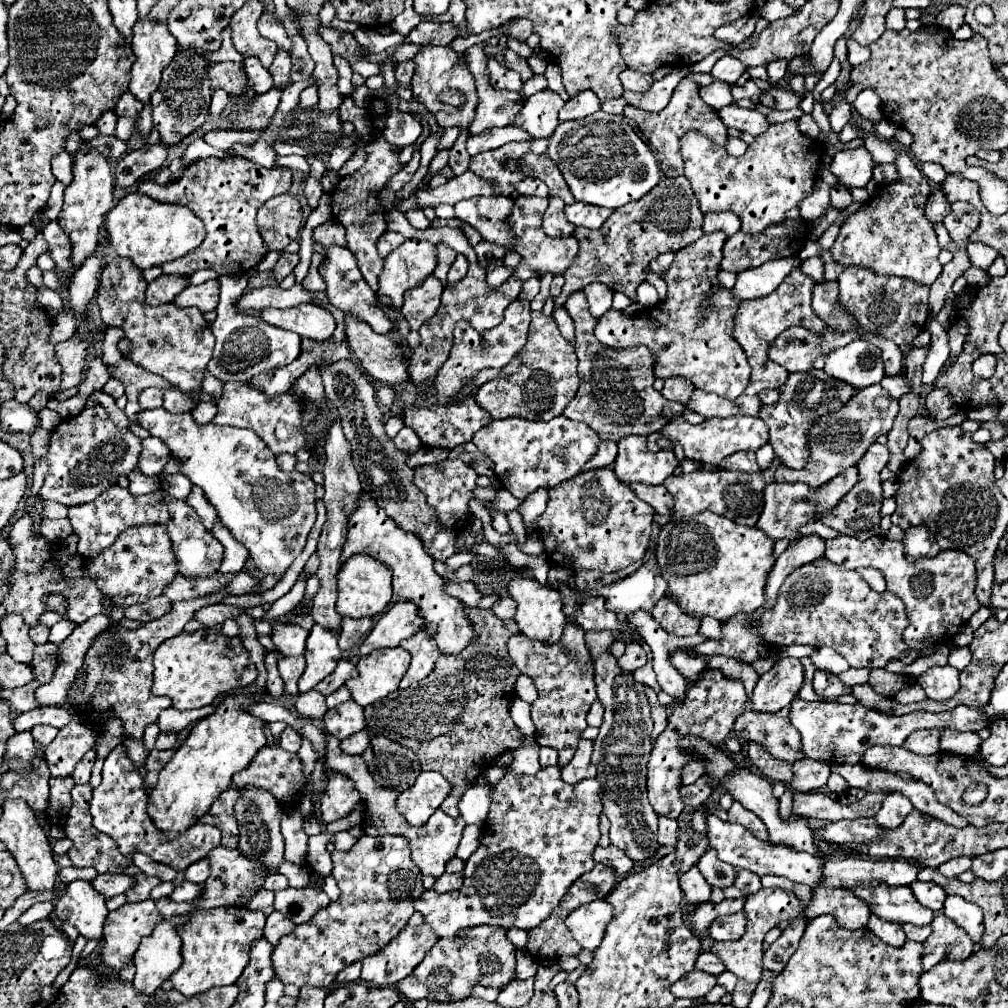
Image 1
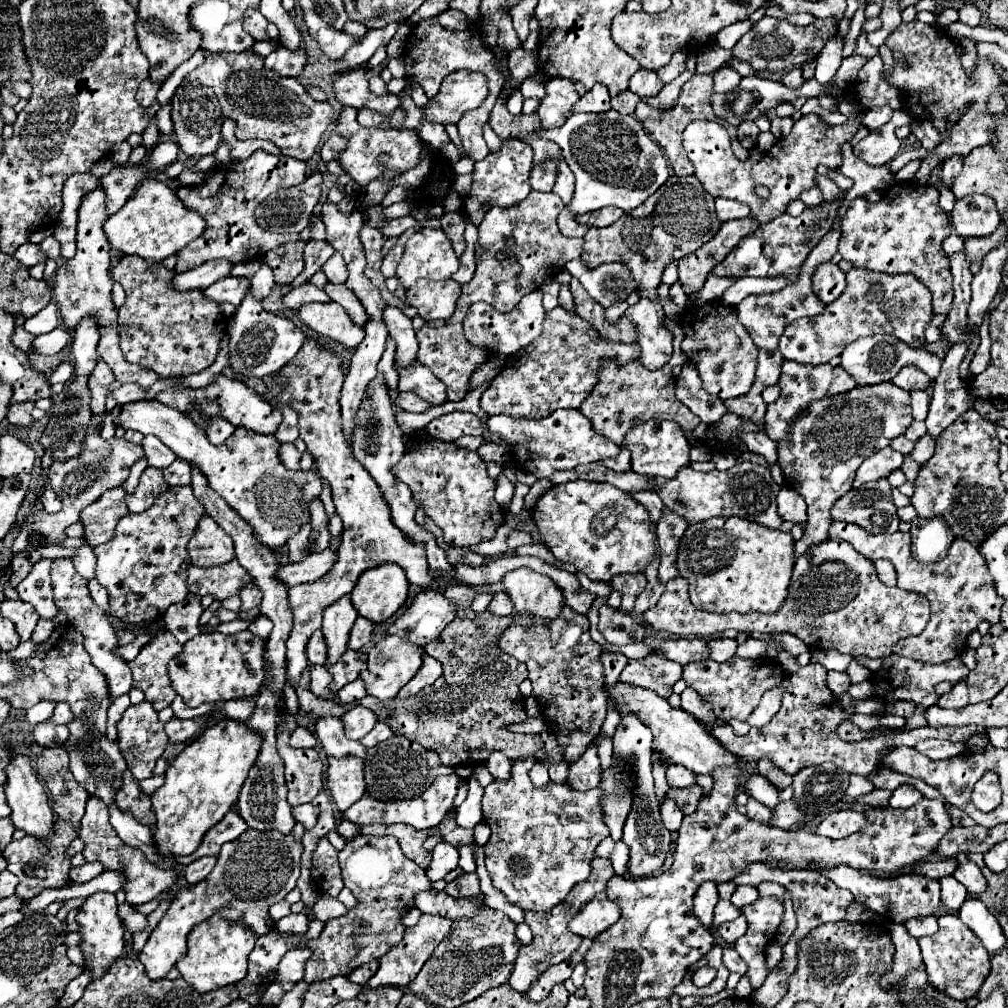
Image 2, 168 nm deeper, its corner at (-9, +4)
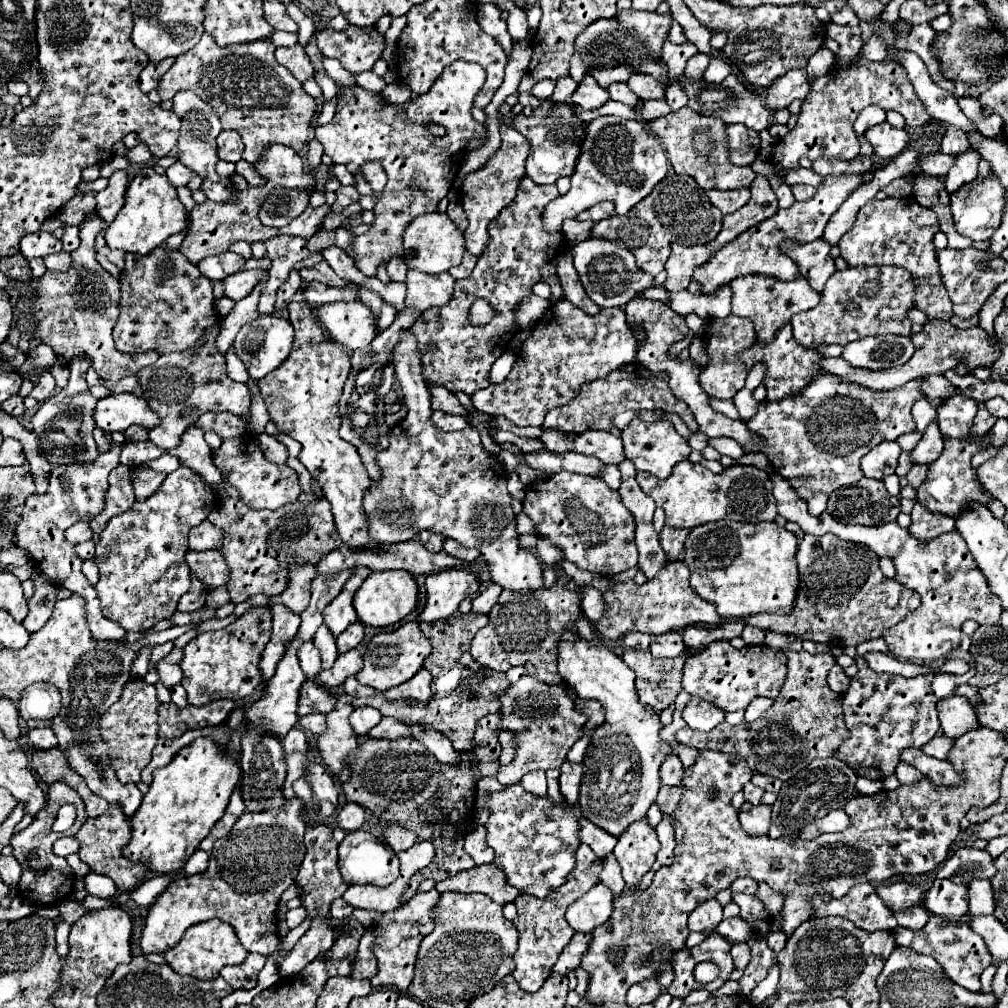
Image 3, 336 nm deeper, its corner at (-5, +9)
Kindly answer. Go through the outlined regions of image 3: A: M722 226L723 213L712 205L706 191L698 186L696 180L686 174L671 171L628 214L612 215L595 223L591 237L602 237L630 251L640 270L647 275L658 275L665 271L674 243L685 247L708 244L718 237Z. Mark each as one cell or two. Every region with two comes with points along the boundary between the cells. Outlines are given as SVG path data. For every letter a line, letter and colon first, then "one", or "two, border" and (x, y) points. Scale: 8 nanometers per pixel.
A: one

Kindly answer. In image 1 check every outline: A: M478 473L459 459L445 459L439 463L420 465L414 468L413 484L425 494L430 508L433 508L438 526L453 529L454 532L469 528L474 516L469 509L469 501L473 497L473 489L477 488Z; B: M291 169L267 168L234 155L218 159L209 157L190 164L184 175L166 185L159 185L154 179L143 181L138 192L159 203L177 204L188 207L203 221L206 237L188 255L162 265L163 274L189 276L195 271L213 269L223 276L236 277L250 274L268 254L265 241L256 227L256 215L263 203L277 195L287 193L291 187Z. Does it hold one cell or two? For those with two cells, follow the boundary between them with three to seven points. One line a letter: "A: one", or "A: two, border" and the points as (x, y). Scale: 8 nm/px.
A: one
B: one

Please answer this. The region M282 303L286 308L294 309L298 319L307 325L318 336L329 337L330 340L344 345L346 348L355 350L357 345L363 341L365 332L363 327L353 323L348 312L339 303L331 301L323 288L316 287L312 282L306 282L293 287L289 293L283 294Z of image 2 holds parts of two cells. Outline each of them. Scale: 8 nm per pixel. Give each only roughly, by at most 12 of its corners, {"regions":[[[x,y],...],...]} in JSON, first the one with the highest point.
{"regions":[[[312,282],[283,294],[282,303],[294,311],[309,303],[330,300]],[[331,300],[296,315],[318,336],[355,350],[365,336]]]}

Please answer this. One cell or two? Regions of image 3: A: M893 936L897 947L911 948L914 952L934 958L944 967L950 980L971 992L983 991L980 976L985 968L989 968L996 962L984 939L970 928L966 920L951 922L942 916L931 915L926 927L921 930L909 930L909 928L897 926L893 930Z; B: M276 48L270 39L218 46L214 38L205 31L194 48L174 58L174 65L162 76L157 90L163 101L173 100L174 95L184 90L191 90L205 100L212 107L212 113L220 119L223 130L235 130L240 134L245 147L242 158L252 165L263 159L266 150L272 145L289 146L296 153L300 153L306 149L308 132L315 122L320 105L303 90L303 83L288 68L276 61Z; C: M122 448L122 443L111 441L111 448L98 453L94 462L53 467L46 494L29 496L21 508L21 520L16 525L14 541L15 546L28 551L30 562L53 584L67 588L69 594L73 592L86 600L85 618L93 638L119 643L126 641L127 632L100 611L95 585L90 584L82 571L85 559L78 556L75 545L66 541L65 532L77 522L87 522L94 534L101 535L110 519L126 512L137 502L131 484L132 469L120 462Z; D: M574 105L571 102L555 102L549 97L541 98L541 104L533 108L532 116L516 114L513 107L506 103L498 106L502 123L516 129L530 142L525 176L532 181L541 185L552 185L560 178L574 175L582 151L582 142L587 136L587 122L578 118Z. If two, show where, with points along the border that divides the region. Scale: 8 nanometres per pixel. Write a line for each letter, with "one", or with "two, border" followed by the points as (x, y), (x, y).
A: one
B: one
C: two, border (120, 463), (108, 475), (108, 484), (102, 509), (88, 522)
D: one

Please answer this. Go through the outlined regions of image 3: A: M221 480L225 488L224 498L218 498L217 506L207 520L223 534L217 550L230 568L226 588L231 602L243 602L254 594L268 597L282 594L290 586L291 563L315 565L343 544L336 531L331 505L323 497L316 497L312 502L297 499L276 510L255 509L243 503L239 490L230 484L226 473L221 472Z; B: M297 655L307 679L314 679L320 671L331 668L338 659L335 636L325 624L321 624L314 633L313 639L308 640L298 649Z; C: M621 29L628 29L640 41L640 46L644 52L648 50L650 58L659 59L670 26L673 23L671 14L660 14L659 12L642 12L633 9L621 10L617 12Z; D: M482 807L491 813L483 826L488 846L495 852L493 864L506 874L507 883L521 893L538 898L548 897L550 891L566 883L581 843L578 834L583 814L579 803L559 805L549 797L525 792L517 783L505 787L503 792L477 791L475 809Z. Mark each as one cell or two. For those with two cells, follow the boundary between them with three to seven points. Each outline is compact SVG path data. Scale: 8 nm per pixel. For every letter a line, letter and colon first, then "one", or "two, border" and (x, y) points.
A: one
B: two, border (313, 639), (313, 644), (320, 656), (322, 669)
C: one
D: one

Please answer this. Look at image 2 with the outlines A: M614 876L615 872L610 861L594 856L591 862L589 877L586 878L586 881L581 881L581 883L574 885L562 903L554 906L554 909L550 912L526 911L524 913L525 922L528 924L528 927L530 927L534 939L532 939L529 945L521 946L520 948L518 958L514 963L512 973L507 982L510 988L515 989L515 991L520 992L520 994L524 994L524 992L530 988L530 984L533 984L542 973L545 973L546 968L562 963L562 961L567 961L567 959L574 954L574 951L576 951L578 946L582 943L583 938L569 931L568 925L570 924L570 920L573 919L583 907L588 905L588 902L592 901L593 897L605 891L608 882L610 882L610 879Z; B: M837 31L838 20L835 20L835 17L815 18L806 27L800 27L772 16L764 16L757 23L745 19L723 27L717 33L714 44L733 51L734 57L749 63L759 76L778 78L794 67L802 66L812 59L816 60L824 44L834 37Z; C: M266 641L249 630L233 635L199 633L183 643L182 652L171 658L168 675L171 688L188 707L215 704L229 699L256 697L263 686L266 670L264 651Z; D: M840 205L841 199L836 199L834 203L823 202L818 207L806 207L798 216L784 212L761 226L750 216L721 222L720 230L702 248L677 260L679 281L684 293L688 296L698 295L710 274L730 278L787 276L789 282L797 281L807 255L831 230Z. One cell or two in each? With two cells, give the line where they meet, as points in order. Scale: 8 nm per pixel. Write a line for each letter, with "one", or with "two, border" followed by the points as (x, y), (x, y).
A: one
B: two, border (755, 24), (733, 45), (731, 50)
C: one
D: two, border (759, 226), (746, 234), (711, 271), (712, 273)

